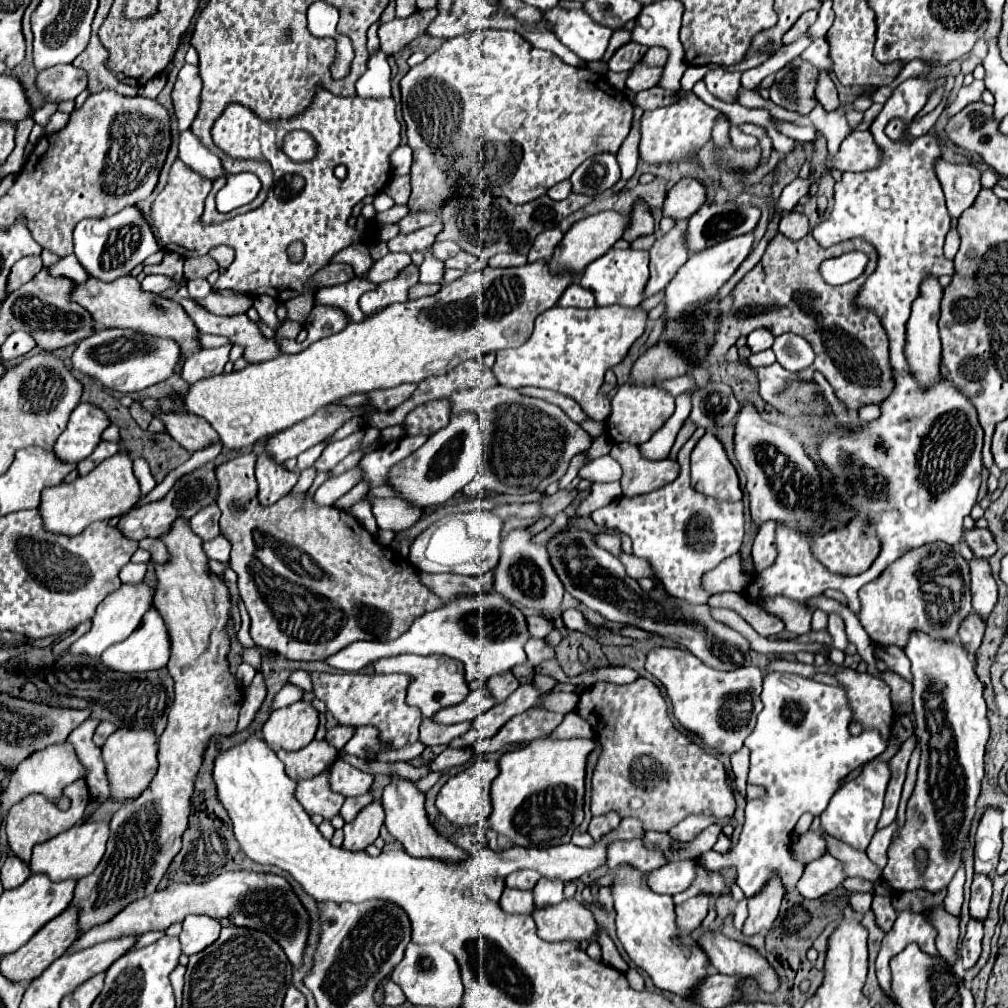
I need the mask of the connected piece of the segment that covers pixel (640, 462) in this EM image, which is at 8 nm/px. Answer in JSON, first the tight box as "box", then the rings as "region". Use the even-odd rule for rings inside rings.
{"box":[610,443,680,497],"region":[[[616,443],[610,451],[610,455],[622,465],[622,495],[636,497],[642,493],[656,491],[668,483],[672,483],[680,467],[676,461],[662,459],[662,461],[650,461],[644,459],[636,445],[630,443]]]}

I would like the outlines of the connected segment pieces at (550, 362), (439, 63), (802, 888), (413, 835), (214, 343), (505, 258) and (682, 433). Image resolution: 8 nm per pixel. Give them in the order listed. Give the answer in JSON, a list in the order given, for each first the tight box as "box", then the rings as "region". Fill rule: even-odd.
[{"box":[492,307,648,423],"region":[[[552,307],[538,315],[534,333],[524,345],[496,353],[492,371],[502,385],[512,389],[532,385],[564,393],[572,397],[590,419],[604,423],[610,415],[610,399],[600,393],[604,373],[626,357],[646,325],[648,311],[642,307]]]},{"box":[400,27,632,215],"region":[[[484,27],[482,31],[470,31],[466,35],[454,37],[444,41],[424,63],[412,67],[400,81],[402,87],[402,117],[406,121],[406,135],[408,145],[414,151],[414,163],[412,163],[412,195],[408,201],[410,211],[434,211],[440,215],[440,207],[454,197],[468,197],[470,191],[492,191],[496,197],[506,197],[514,205],[524,205],[528,201],[534,201],[556,183],[568,179],[574,169],[586,161],[592,155],[598,153],[616,153],[622,145],[622,141],[628,137],[632,127],[632,103],[626,99],[624,93],[612,89],[606,83],[604,75],[592,73],[586,67],[570,67],[560,57],[556,57],[552,51],[534,49],[524,37],[510,31],[496,31],[492,27]]]},{"box":[798,853,846,899],"region":[[[826,853],[806,865],[804,875],[798,881],[798,891],[806,899],[820,899],[834,891],[846,877],[844,864]]]},{"box":[380,777,466,863],"region":[[[392,777],[392,783],[384,789],[384,795],[380,801],[382,801],[384,815],[386,815],[384,825],[388,833],[394,839],[398,839],[412,857],[428,857],[428,859],[454,861],[454,863],[462,863],[462,859],[466,859],[466,851],[462,847],[450,843],[430,825],[426,811],[424,811],[424,795],[416,789],[412,781],[402,779],[402,777]]]},{"box":[199,334,230,348],"region":[[[202,334],[199,335],[199,342],[202,348],[214,348],[228,344],[230,340],[224,336]]]},{"box":[488,253,526,267],"region":[[[500,253],[488,261],[490,267],[520,267],[526,265],[526,257],[520,253]]]},{"box":[670,419,696,459],"region":[[[686,419],[684,421],[684,425],[682,425],[682,429],[678,431],[678,437],[676,437],[676,443],[674,443],[674,447],[672,447],[672,453],[670,453],[670,459],[676,459],[676,453],[680,451],[680,447],[684,445],[684,441],[688,439],[688,437],[692,437],[692,433],[696,431],[696,425],[690,421],[690,419]]]}]

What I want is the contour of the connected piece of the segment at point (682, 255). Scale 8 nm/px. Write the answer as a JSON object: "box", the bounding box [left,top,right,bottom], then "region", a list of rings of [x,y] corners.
{"box":[646,221,686,297],"region":[[[676,221],[674,227],[668,233],[660,233],[650,247],[650,279],[646,285],[646,297],[662,291],[686,259],[686,221]]]}

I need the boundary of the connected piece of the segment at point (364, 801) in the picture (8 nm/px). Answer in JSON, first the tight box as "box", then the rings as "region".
{"box":[340,793,374,823],"region":[[[372,793],[358,795],[357,797],[348,797],[348,799],[344,801],[342,809],[340,809],[340,817],[348,823],[348,821],[352,821],[352,819],[358,815],[358,811],[362,811],[362,807],[366,807],[366,805],[372,803],[372,801],[374,801],[374,795],[372,795]]]}

